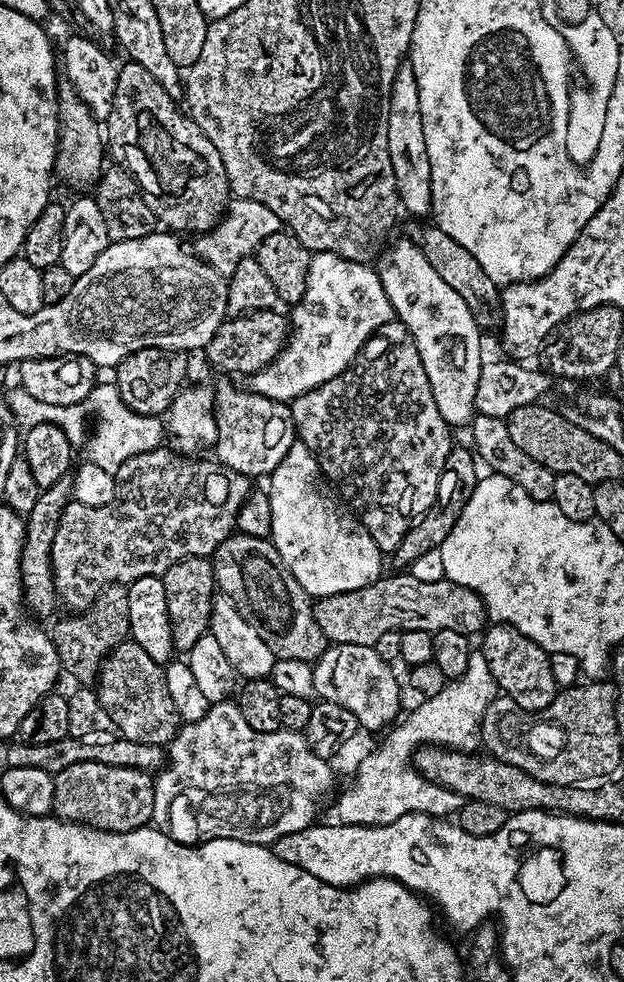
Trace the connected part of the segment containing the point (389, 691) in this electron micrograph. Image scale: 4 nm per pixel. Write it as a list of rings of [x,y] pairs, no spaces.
[[[332,644],[312,664],[314,690],[320,700],[346,706],[361,729],[384,730],[401,715],[400,684],[392,669],[393,665],[380,658],[373,646]]]

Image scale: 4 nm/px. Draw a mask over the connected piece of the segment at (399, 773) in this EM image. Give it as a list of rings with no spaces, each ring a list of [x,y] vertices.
[[[381,746],[356,768],[356,782],[336,800],[335,819],[350,826],[386,826],[406,814],[425,812],[441,818],[459,813],[462,798],[424,798],[424,786],[416,786],[420,773],[410,766],[410,757],[402,748]]]

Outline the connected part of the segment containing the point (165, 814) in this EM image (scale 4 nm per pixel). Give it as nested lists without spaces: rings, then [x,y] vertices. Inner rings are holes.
[[[216,702],[208,709],[208,713],[202,718],[185,723],[176,733],[172,743],[166,748],[166,763],[154,776],[154,810],[151,823],[160,831],[165,832],[174,842],[179,844],[191,844],[193,846],[204,843],[205,840],[237,840],[238,842],[250,842],[251,844],[275,845],[278,838],[286,834],[292,834],[298,830],[306,830],[312,824],[317,823],[316,811],[324,800],[324,795],[332,788],[332,767],[329,761],[324,760],[304,741],[299,732],[259,732],[254,730],[242,718],[242,710],[236,702]]]

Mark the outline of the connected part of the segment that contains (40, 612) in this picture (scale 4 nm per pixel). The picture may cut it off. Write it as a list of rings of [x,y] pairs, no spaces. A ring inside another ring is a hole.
[[[66,475],[58,482],[54,482],[54,486],[41,491],[34,510],[30,510],[30,514],[26,517],[24,545],[20,555],[20,574],[18,579],[26,601],[27,611],[41,621],[48,619],[48,621],[51,621],[57,615],[58,597],[56,587],[53,584],[52,547],[54,546],[54,534],[58,532],[58,522],[62,518],[62,510],[71,500],[72,477],[71,475]]]

